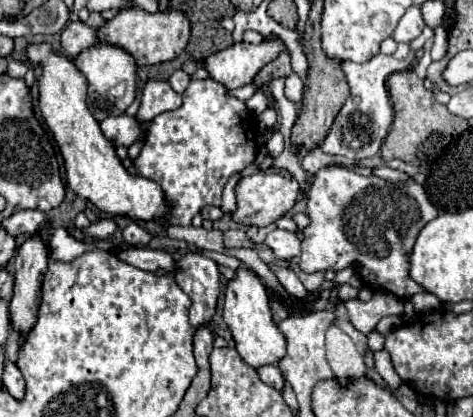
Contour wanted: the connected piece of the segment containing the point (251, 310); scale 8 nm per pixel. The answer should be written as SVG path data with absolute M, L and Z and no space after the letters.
M243 265L235 271L235 277L229 279L229 283L227 283L225 303L223 303L223 321L231 329L233 339L237 343L237 351L241 353L241 357L247 365L257 369L261 365L279 363L279 359L285 355L285 335L273 323L267 287L255 271L247 269Z

